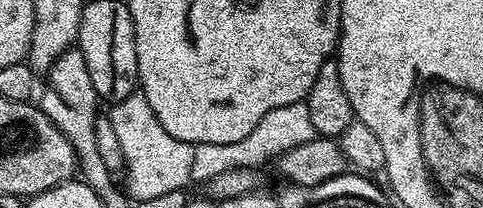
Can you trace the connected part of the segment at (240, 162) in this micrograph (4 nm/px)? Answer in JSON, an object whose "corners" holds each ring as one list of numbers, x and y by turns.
{"corners":[[305,103,286,104,284,108,275,108,275,112,267,112,267,116,263,116,263,120,259,120,243,140,235,140,235,144,194,145,189,181,204,184,219,176,219,172,227,172,231,168,259,168,263,162,272,163,279,155,286,154,291,148,299,148,299,144,307,144,307,140,315,137,318,137,315,124,311,124,311,112,307,112]]}

